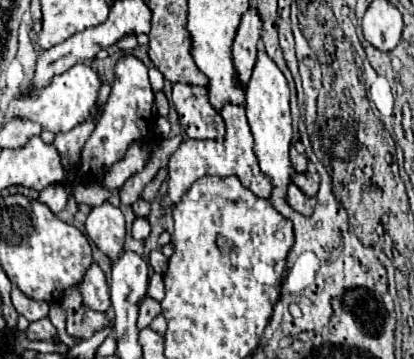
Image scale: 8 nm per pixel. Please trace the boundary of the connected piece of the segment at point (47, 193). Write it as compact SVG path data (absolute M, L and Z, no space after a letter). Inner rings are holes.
M60 183L44 187L40 191L40 195L38 195L38 201L44 203L44 205L48 205L52 213L62 211L66 207L66 199L68 199L68 193L66 193L66 189Z

